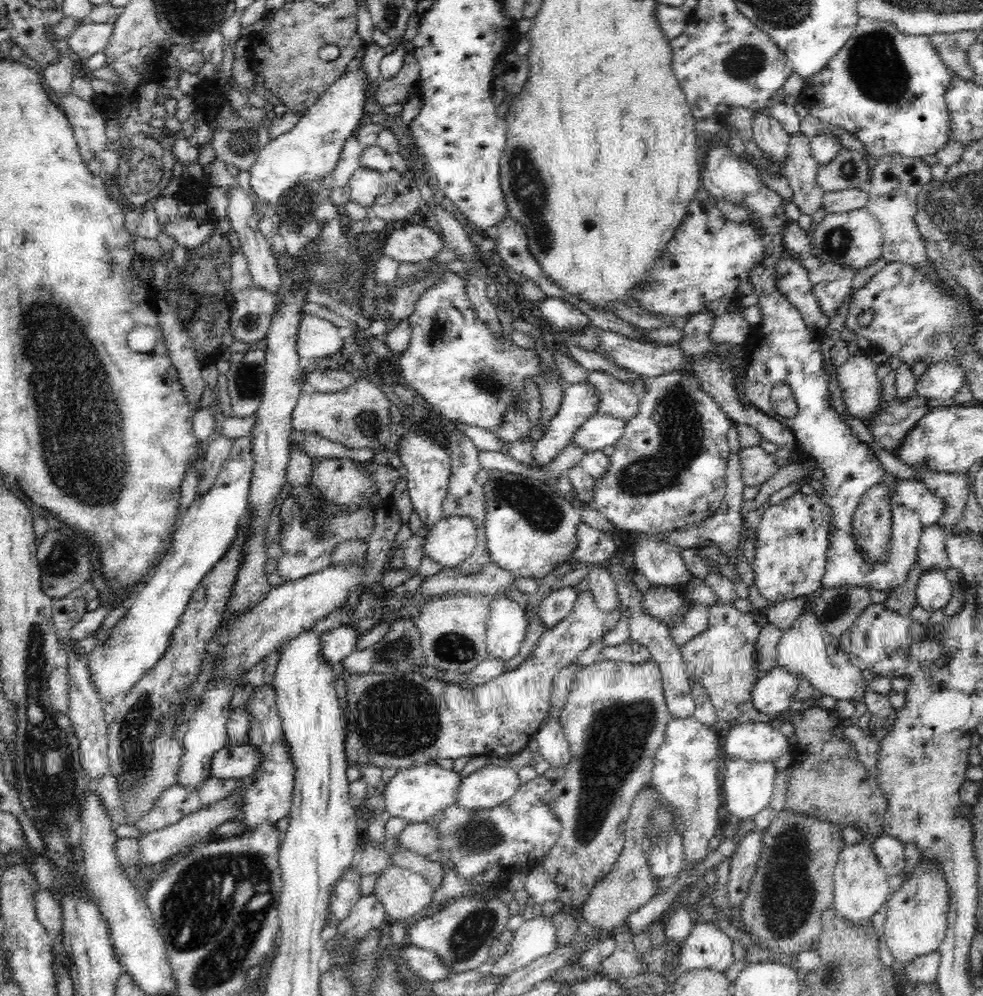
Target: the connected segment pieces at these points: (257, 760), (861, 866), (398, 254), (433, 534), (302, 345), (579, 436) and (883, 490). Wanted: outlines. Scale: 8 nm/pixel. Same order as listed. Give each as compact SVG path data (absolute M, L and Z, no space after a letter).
M250 743L227 744L212 756L210 776L220 780L240 780L254 774L260 764L262 764L262 753Z
M864 838L860 842L845 846L839 854L837 866L834 871L834 902L836 915L852 925L863 925L878 912L878 909L889 894L888 875L876 860L873 839Z
M418 224L390 230L384 242L384 254L400 262L424 262L437 256L446 247L443 237L434 230Z
M442 516L426 535L423 552L444 568L452 568L470 557L478 536L476 523L462 516Z
M304 312L296 335L296 346L299 358L304 362L332 356L344 346L342 330L328 320Z
M596 412L577 428L571 443L580 446L586 453L593 450L602 451L606 446L620 440L625 424L626 422L619 418Z
M884 484L868 488L852 516L852 533L856 537L856 549L872 563L888 560L891 518L889 488Z

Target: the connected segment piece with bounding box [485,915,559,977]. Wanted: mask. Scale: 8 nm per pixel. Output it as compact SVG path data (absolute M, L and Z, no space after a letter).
M532 917L515 931L506 954L485 967L485 974L496 977L508 976L534 960L549 955L558 947L557 930L552 917Z

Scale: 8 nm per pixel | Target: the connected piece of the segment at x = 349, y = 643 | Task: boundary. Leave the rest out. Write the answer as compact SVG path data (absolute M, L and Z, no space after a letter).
M343 625L324 632L320 637L321 654L331 666L334 666L356 651L358 640L357 630L353 626Z

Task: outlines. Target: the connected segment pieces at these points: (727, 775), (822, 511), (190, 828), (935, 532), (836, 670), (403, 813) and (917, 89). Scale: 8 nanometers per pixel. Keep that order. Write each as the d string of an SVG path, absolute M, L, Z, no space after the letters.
M726 759L722 762L720 772L726 798L726 810L730 817L734 816L734 818L743 821L746 818L756 816L764 808L768 808L776 776L776 767L774 767L773 762L746 762Z
M800 490L784 499L780 504L770 505L762 514L757 528L756 555L752 569L755 573L754 585L758 587L760 595L770 604L808 596L821 587L822 578L826 572L826 564L828 564L826 552L828 552L830 535L830 514L832 514L832 509L824 504L824 499L817 492L804 494Z
M242 789L235 790L235 793L229 794L228 797L215 802L212 806L207 806L192 814L188 814L188 816L181 818L176 824L167 826L159 831L145 833L145 835L138 837L138 865L144 867L163 863L173 854L186 851L190 847L202 843L202 840L206 840L219 824L230 822L230 820L234 821L240 816L240 802L242 802Z
M940 525L923 528L918 545L918 564L922 570L940 569L945 572L950 568L945 540L946 533Z
M815 605L804 610L790 630L783 632L776 646L776 665L786 669L790 674L807 678L817 693L837 700L863 701L867 682L862 678L863 671L857 668L843 650L837 648L834 636L829 634L826 626L819 620Z
M435 762L400 769L385 783L383 798L385 815L398 817L410 823L419 823L436 816L440 810L448 808L457 801L462 777L452 769L444 769Z
M859 18L854 34L846 41L846 44L828 61L828 64L812 74L811 77L804 79L805 87L801 89L799 94L802 105L808 108L810 116L820 119L834 126L848 131L850 135L854 135L856 139L864 143L867 153L870 153L874 159L880 159L887 155L900 155L909 158L922 158L928 155L936 155L938 151L942 151L950 140L950 118L946 111L945 92L951 83L949 68L944 61L938 56L938 51L934 49L930 36L920 35L912 36L900 32L896 26L890 22L876 21L870 18Z

